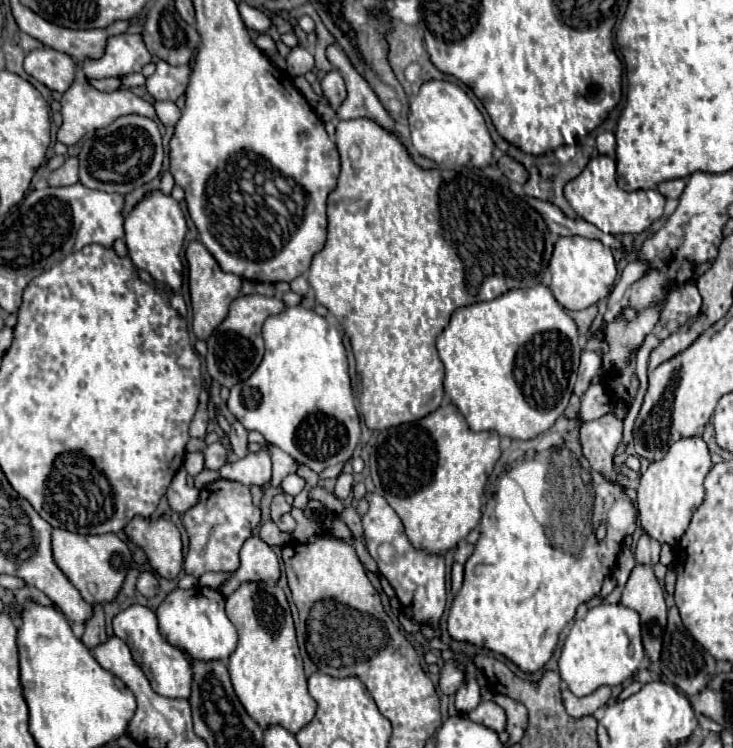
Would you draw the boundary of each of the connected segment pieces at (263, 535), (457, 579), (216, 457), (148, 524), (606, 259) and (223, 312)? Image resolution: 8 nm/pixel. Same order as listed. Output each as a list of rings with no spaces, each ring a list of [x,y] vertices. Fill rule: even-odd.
[[[273,520],[261,524],[261,528],[259,528],[259,538],[265,540],[269,546],[285,546],[285,544],[291,542],[291,536],[285,534],[285,532],[281,532]]]
[[[455,562],[455,564],[453,564],[453,570],[451,570],[451,592],[453,592],[453,594],[459,592],[461,582],[463,582],[463,564]]]
[[[221,442],[209,444],[205,448],[205,468],[219,470],[227,462],[227,448]]]
[[[135,516],[125,526],[125,536],[135,546],[143,546],[151,568],[155,572],[159,572],[159,576],[163,576],[163,578],[177,578],[177,574],[183,568],[183,542],[181,542],[181,534],[179,534],[177,526],[167,516],[161,516],[161,518],[155,518],[155,520],[143,518],[143,516]]]
[[[561,236],[557,240],[549,262],[549,272],[549,288],[555,300],[567,310],[585,310],[601,298],[607,298],[617,278],[617,266],[611,248],[603,246],[599,240],[587,240],[581,236]]]
[[[193,240],[185,250],[187,266],[189,266],[189,294],[191,294],[191,308],[193,308],[193,332],[199,340],[207,340],[211,332],[223,322],[227,316],[229,304],[239,296],[241,278],[237,274],[221,272],[217,260],[207,252],[207,248]]]

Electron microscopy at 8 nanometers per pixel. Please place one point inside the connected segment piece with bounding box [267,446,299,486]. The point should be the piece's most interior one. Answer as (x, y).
(283, 464)

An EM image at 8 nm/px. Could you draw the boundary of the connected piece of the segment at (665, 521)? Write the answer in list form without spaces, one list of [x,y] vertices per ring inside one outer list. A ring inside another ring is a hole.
[[[701,436],[677,440],[661,460],[651,462],[641,474],[641,484],[637,488],[637,510],[643,532],[649,532],[649,536],[661,544],[675,546],[689,526],[689,516],[703,502],[703,480],[711,466],[709,448]]]

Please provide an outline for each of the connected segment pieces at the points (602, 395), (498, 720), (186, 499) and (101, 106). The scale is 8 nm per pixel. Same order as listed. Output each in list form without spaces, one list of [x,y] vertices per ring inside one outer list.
[[[601,384],[589,386],[589,390],[583,394],[583,400],[581,400],[581,412],[579,412],[581,420],[591,422],[595,418],[601,418],[609,412],[609,406],[611,406],[611,396],[605,390],[605,386]]]
[[[483,700],[467,716],[473,722],[479,722],[479,724],[485,724],[487,728],[493,728],[495,732],[503,732],[505,730],[505,710],[499,704],[495,704],[493,700]]]
[[[181,468],[181,470],[173,476],[173,480],[171,480],[169,488],[167,488],[167,500],[169,500],[171,510],[183,514],[183,512],[187,512],[191,506],[197,504],[197,498],[199,498],[199,490],[191,488],[191,486],[187,484],[187,470]]]
[[[73,80],[73,84],[63,92],[61,98],[61,114],[63,114],[63,124],[57,132],[57,140],[63,142],[65,146],[73,146],[77,144],[87,132],[93,130],[101,130],[107,128],[113,120],[117,120],[119,116],[125,114],[141,114],[147,118],[155,118],[155,108],[151,102],[135,96],[131,90],[127,88],[119,88],[115,92],[99,92],[95,90],[87,80]]]

